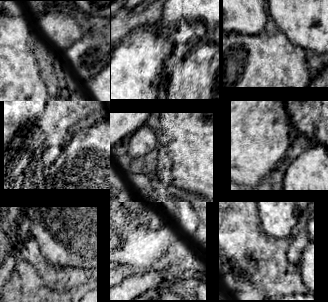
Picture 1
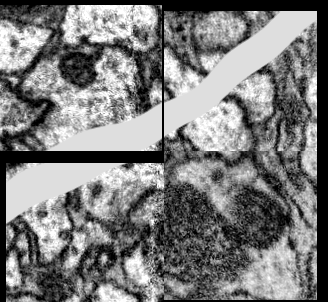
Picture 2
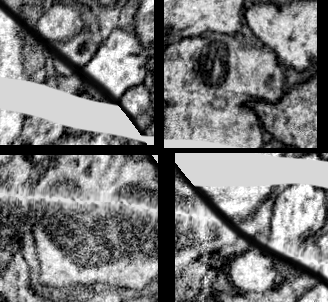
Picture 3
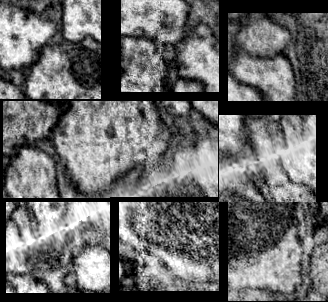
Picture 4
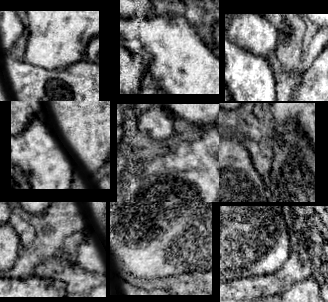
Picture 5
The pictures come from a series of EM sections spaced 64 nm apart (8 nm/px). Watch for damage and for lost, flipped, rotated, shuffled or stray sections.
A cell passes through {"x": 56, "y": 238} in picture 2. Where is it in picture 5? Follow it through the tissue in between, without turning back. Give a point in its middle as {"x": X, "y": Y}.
{"x": 35, "y": 152}

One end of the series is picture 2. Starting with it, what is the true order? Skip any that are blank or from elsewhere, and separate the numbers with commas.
2, 4, 3, 1, 5

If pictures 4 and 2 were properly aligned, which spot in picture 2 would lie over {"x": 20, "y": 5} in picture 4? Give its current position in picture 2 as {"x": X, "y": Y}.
{"x": 14, "y": 10}

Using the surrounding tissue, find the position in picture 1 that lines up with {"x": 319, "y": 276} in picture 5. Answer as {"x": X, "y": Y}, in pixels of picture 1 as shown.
{"x": 11, "y": 264}

